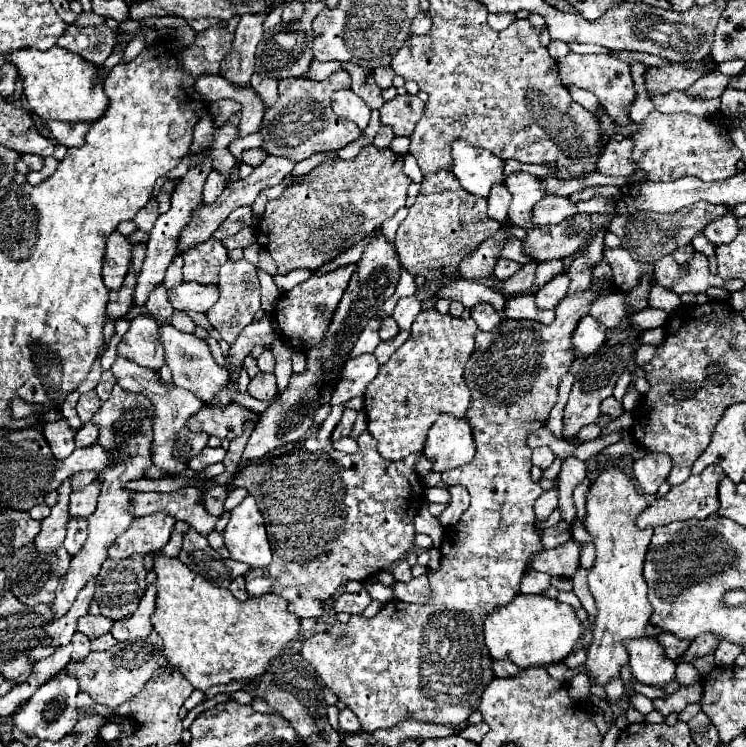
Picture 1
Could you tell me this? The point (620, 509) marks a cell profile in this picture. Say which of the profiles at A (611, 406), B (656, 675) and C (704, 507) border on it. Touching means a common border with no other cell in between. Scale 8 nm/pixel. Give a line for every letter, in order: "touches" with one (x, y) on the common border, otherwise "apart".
A: apart
B: touches (625, 646)
C: touches (637, 516)

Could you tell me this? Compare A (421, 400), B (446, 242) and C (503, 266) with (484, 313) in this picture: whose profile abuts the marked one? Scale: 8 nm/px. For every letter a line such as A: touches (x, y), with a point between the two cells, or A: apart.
A: touches (475, 323)
B: apart
C: apart

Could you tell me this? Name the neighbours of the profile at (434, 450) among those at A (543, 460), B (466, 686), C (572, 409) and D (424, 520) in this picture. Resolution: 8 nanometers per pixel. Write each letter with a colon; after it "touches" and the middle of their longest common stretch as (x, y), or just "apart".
A: apart
B: touches (473, 444)
C: apart
D: apart

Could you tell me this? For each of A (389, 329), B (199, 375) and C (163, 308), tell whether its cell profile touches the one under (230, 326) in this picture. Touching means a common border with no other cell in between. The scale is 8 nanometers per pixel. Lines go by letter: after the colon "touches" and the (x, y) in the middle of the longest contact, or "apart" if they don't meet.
A: apart
B: apart
C: apart

